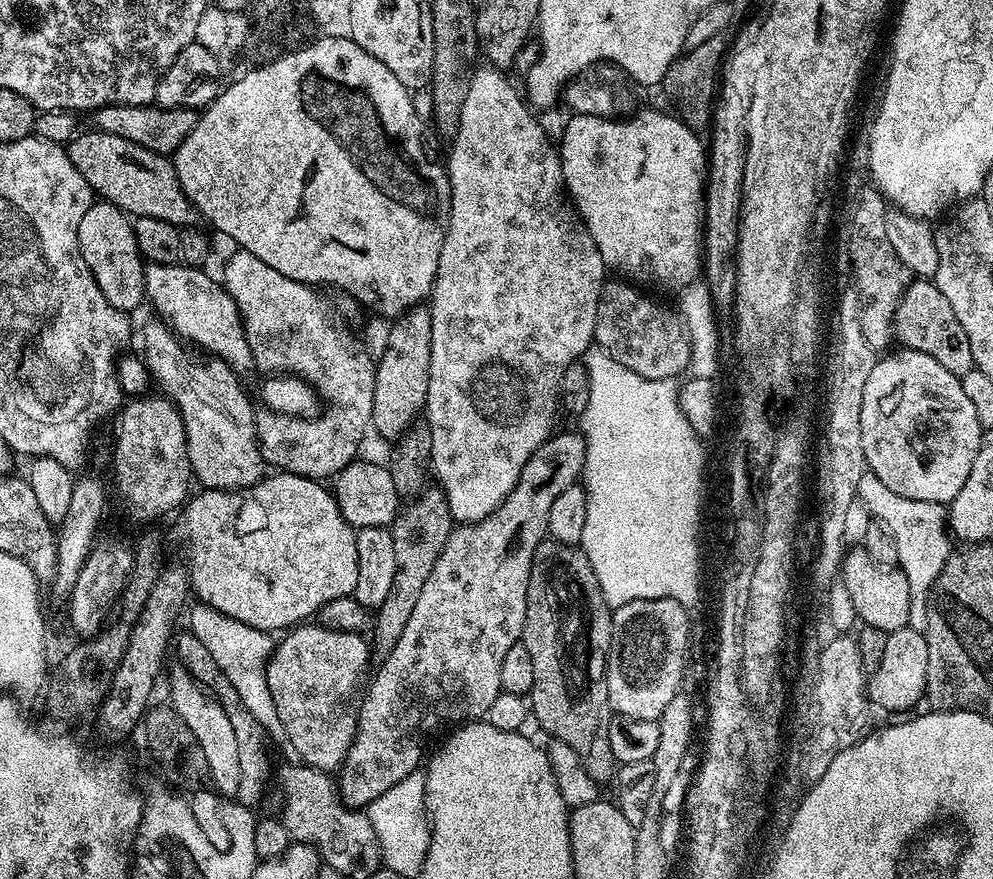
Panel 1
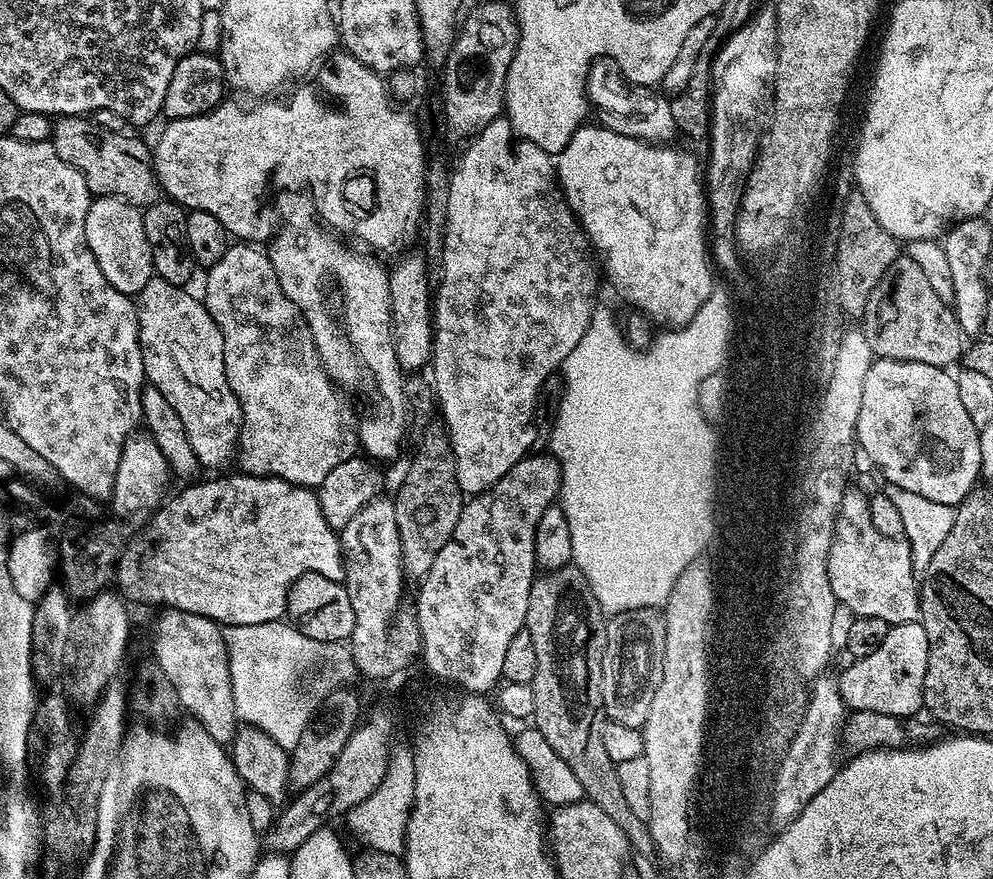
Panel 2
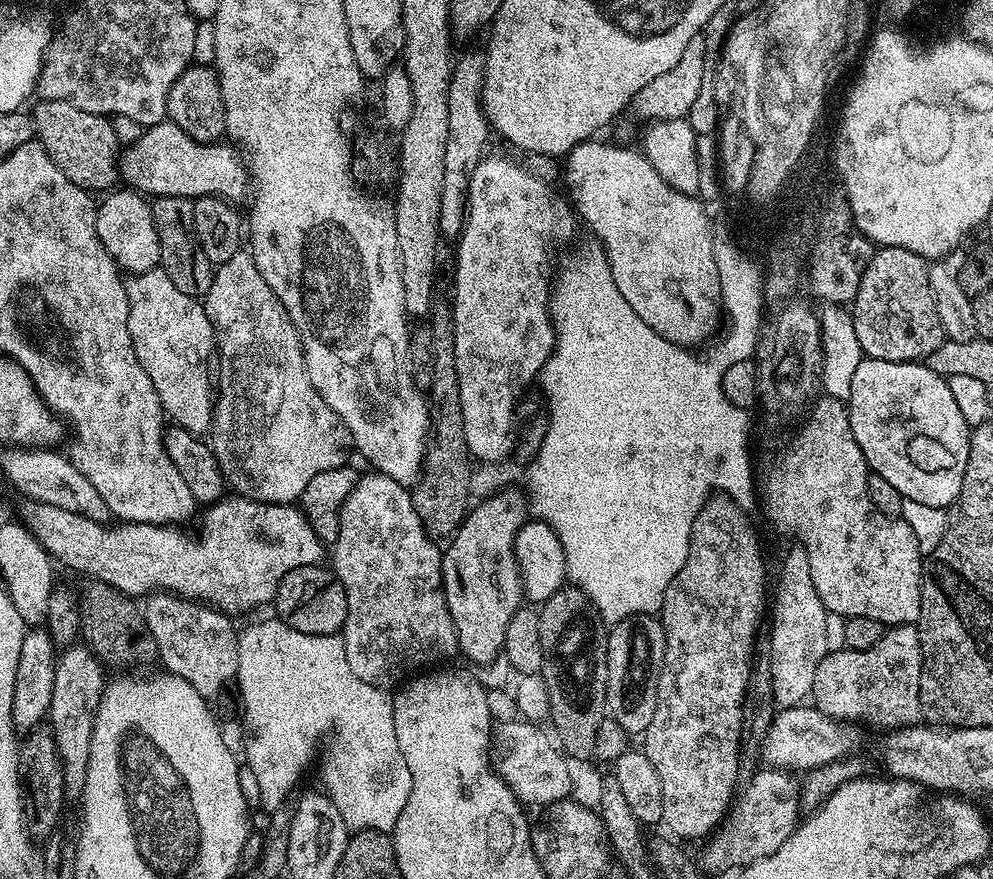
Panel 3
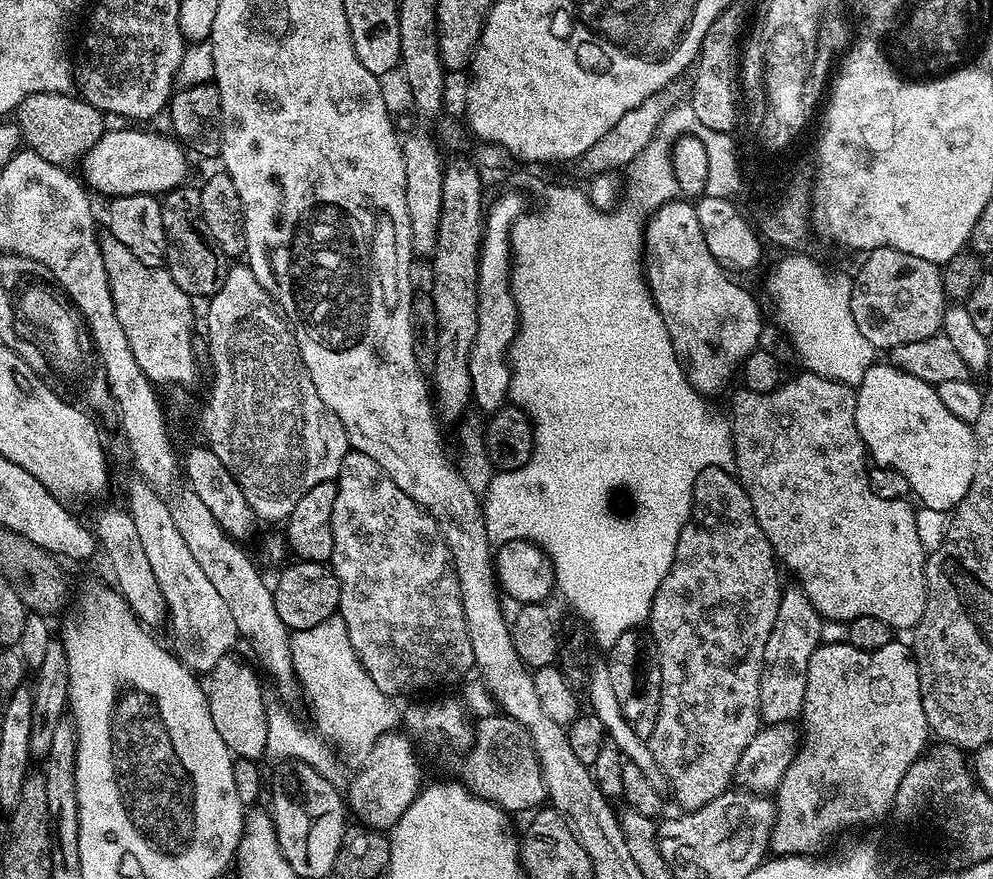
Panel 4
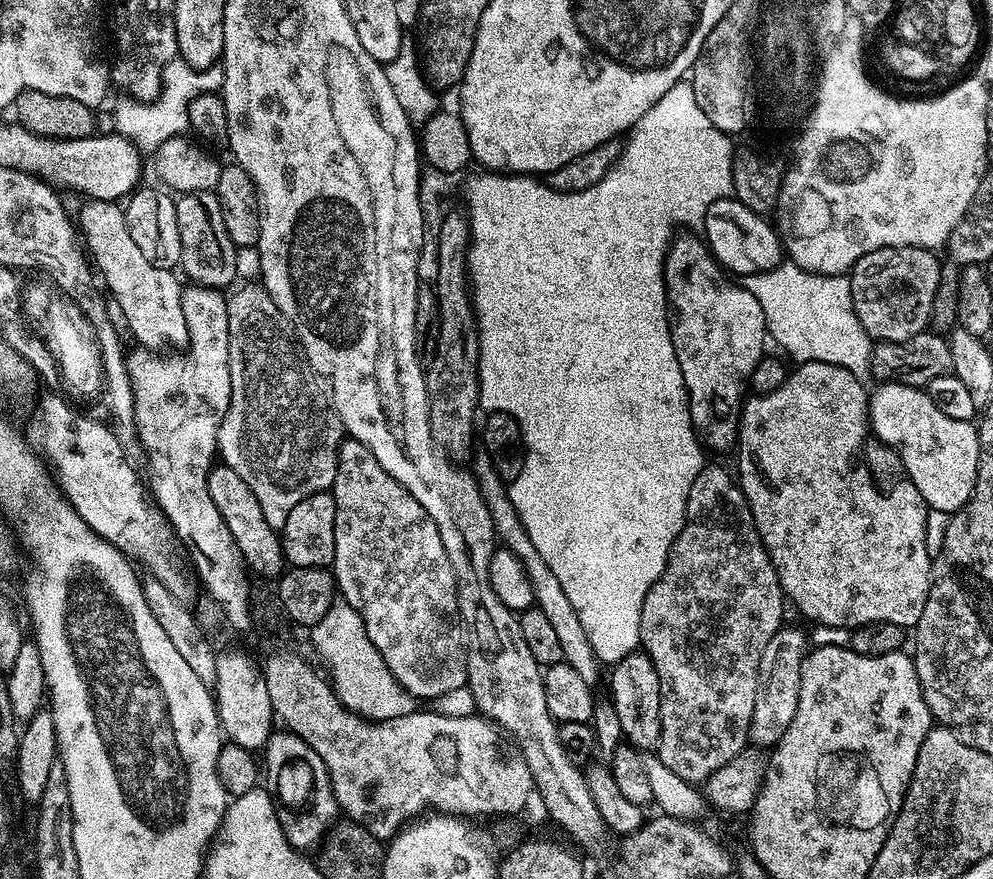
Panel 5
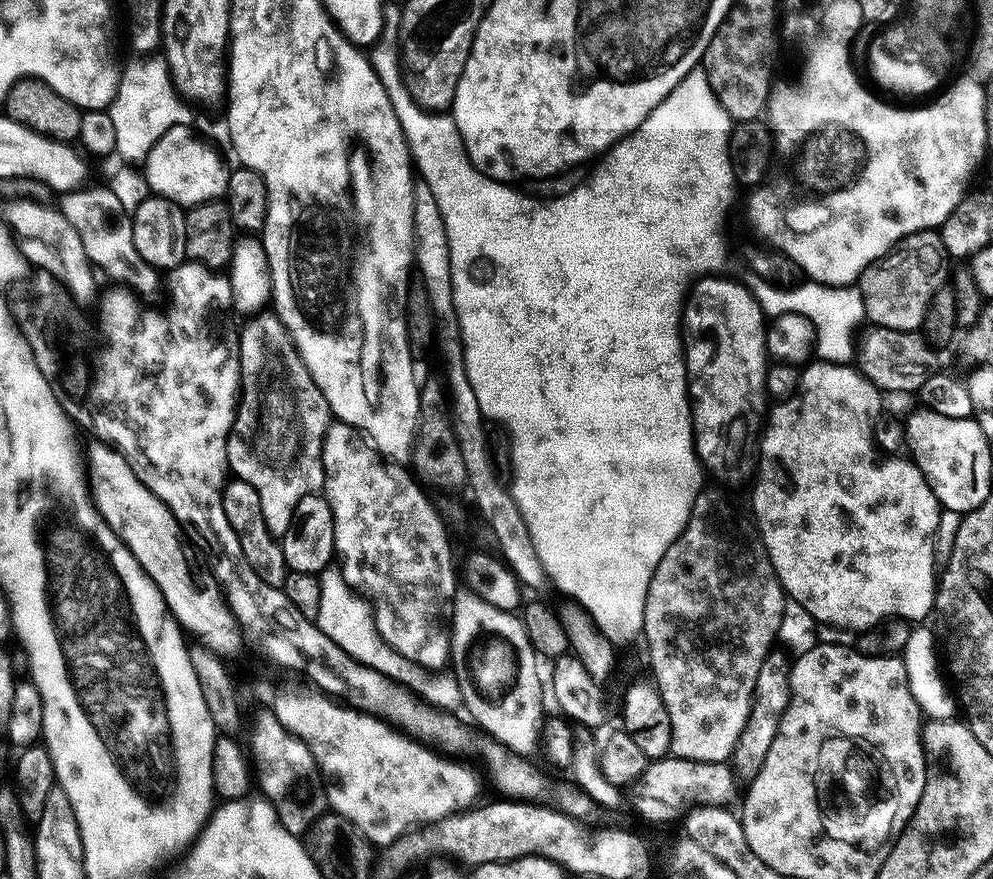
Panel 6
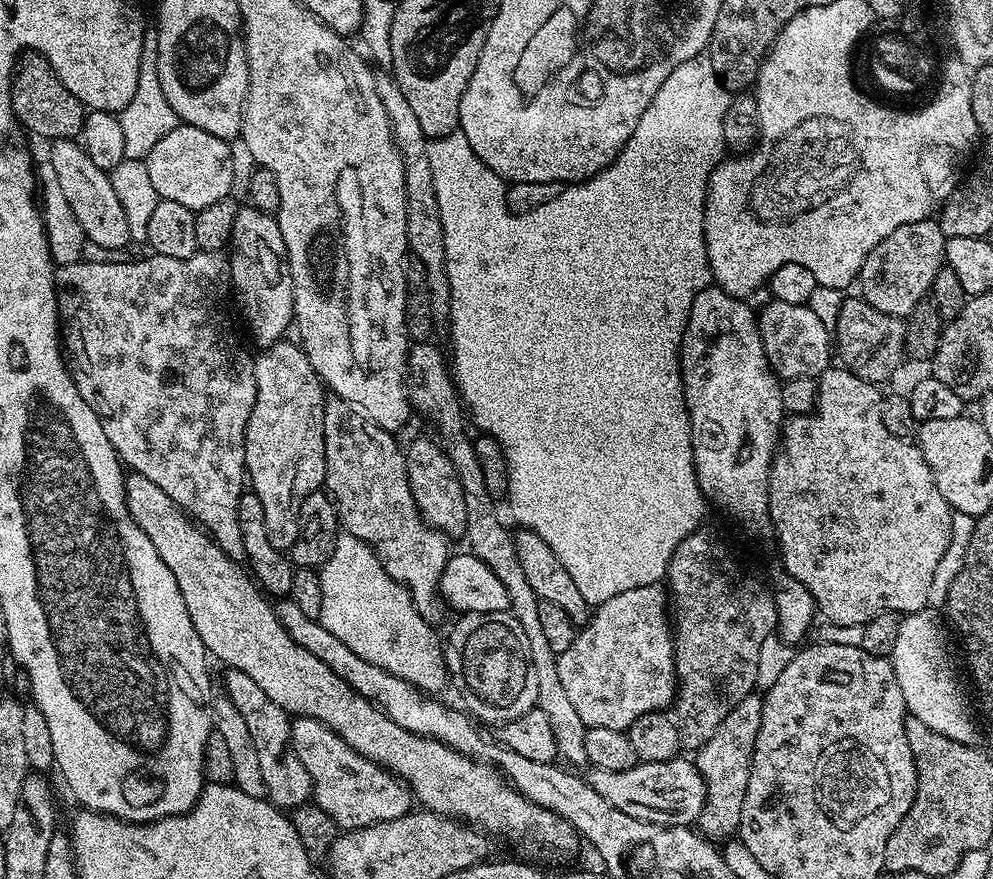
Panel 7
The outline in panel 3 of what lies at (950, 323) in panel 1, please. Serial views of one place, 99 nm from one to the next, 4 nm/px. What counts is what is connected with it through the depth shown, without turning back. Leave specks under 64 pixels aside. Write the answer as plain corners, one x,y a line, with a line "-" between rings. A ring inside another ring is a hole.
877,247
862,274
850,315
863,355
886,362
923,361
945,342
930,290
929,261
905,248

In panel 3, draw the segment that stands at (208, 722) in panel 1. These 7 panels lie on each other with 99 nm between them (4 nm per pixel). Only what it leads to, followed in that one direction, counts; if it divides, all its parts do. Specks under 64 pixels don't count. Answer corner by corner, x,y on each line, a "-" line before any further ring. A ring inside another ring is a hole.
153,593
147,597
142,611
151,636
155,640
157,657
165,671
184,678
205,700
214,698
235,679
239,633
227,613
211,605
183,599
173,593

